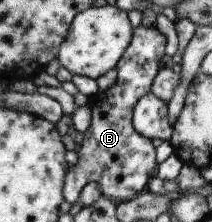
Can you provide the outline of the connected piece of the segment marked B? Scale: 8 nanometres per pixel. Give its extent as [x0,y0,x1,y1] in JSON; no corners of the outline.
[62,25,166,205]

